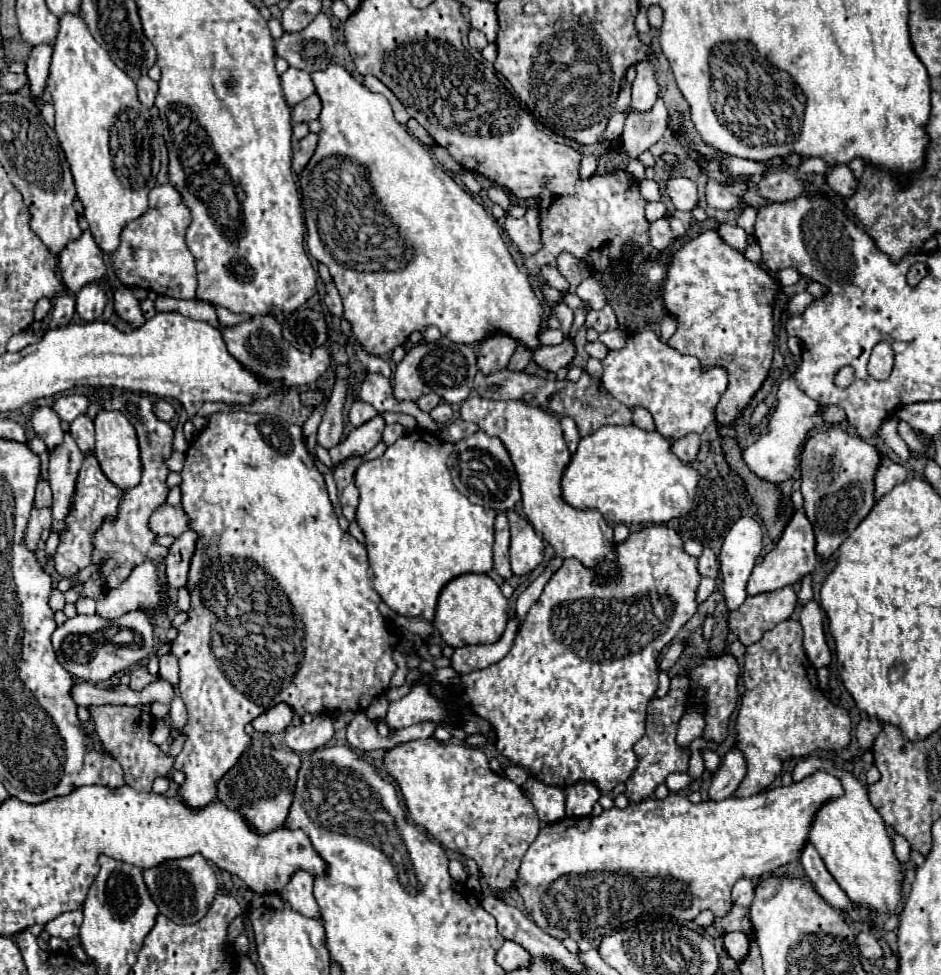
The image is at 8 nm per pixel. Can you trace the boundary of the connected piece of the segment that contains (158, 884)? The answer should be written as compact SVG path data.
M191 855L179 861L165 861L163 865L155 867L155 869L145 869L143 871L145 883L149 887L149 893L153 897L153 901L159 907L159 913L163 913L165 917L169 917L175 923L197 923L205 917L205 913L209 911L215 895L217 895L217 877L211 869L211 865L201 857L201 855Z

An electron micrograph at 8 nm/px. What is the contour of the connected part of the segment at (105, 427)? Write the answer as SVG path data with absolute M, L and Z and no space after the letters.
M99 411L97 419L95 419L95 433L97 433L95 435L95 439L97 439L95 457L97 457L105 477L123 491L139 485L141 483L141 471L143 471L141 451L139 451L135 429L127 421L127 417L119 411Z

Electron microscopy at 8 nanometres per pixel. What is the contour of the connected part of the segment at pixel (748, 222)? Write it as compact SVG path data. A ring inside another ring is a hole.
M745 205L745 207L741 209L741 213L737 215L737 225L739 225L739 227L743 227L743 229L749 233L749 243L753 243L753 241L755 241L755 239L753 239L755 215L757 215L757 211L755 211L751 205Z

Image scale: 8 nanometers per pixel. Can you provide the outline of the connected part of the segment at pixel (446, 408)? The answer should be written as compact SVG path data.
M439 403L435 409L433 409L433 421L435 423L447 423L447 421L451 421L451 417L453 417L453 411L451 411L451 405L449 403Z

